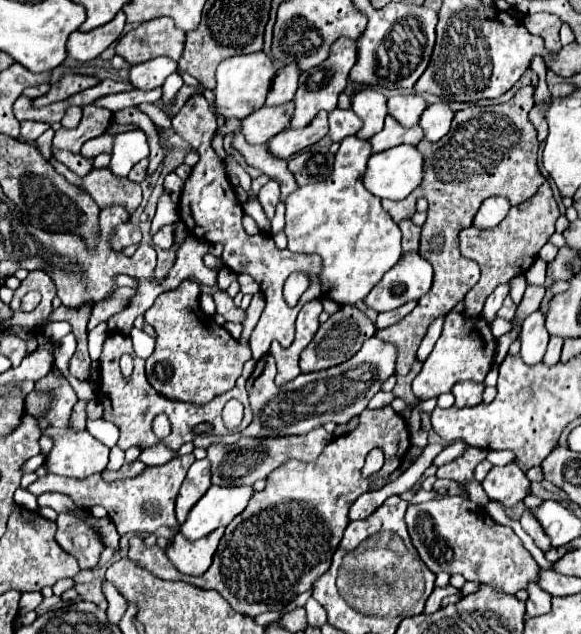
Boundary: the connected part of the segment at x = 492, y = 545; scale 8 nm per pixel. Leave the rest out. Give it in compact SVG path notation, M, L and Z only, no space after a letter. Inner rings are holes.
M447 495L441 499L409 505L405 521L421 561L433 573L461 573L467 581L489 583L505 593L517 593L519 589L525 589L529 581L537 581L539 565L523 547L521 539L513 533L513 529L495 521L491 525L489 513L473 505L465 497Z

